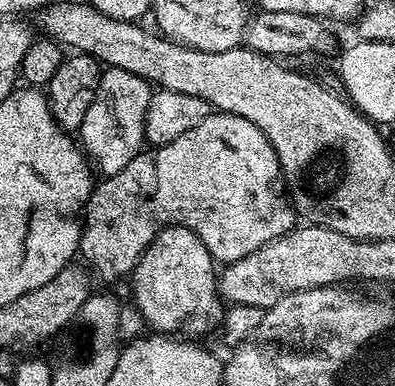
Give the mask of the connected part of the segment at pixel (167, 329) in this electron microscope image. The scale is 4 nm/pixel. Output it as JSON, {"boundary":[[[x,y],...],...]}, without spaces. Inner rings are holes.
{"boundary":[[[170,225],[168,229],[162,229],[136,263],[135,272],[130,274],[130,281],[131,289],[135,292],[133,303],[156,334],[179,334],[187,339],[203,339],[206,333],[211,333],[214,329],[216,332],[220,328],[225,305],[219,296],[217,265],[205,243],[201,243],[201,239],[197,239],[197,235],[189,231],[189,227]]]}

